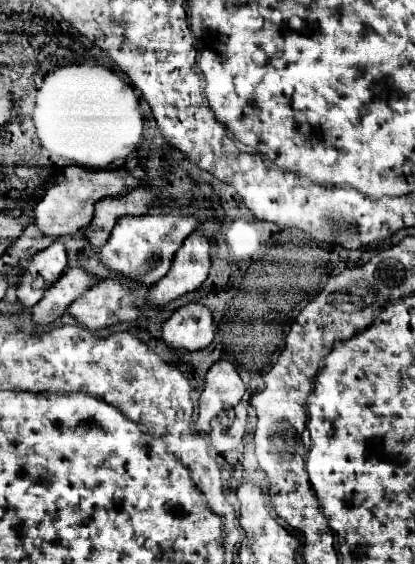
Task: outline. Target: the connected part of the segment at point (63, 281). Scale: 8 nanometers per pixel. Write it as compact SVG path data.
M70 268L56 280L56 284L44 292L44 298L30 310L32 322L36 326L52 324L68 310L76 298L80 298L92 286L94 280L82 268Z

